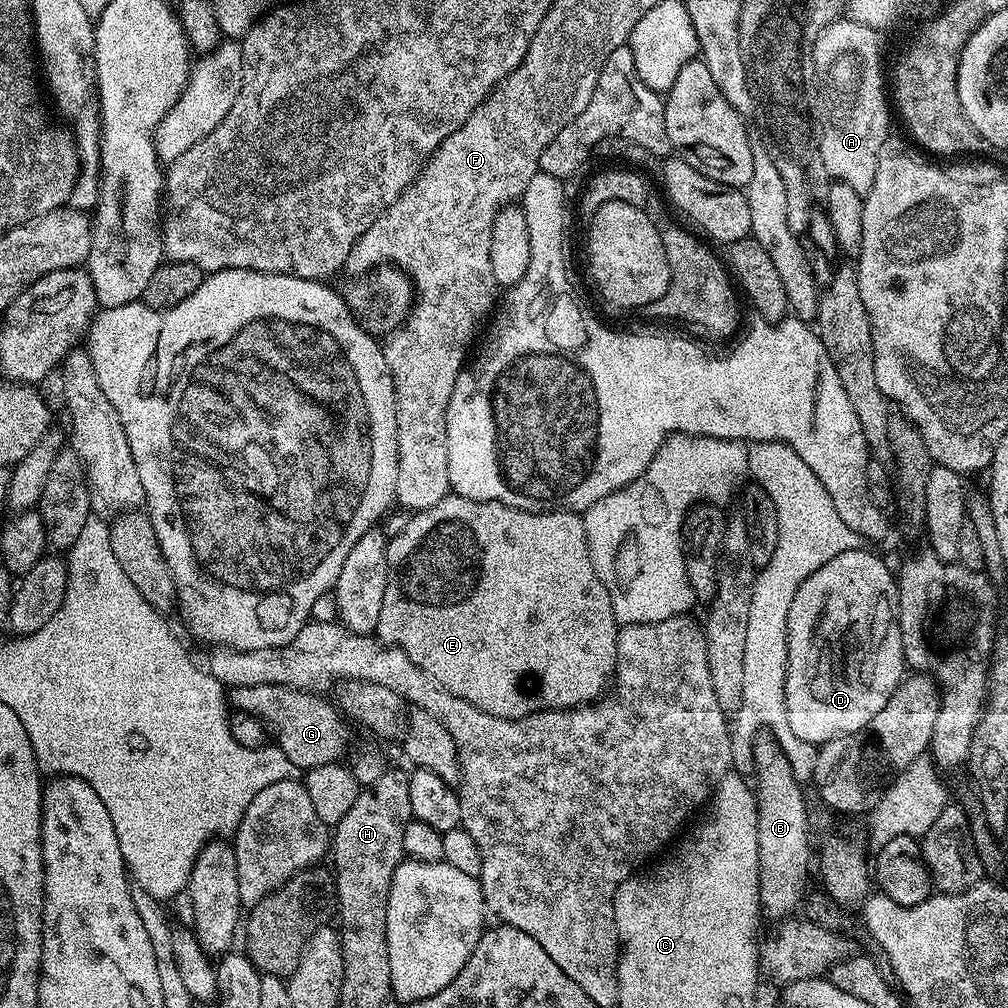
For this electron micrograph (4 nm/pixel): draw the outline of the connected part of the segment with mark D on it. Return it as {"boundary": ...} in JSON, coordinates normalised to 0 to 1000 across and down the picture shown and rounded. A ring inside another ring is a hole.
{"boundary":[[[856,543],[841,545],[813,562],[788,589],[782,617],[779,696],[784,722],[794,734],[814,739],[828,730],[855,724],[891,685],[899,670],[895,629],[891,622],[890,572],[865,548]]]}

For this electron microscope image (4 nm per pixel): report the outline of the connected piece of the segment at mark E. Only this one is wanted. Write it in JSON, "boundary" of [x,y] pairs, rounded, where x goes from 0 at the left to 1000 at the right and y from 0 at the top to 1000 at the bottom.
{"boundary":[[[445,490],[438,494],[438,498],[435,498],[435,502],[427,502],[404,514],[406,516],[398,522],[397,529],[386,535],[383,546],[385,576],[379,589],[379,605],[375,609],[372,625],[372,630],[380,638],[398,643],[407,657],[427,669],[427,673],[431,673],[446,688],[466,696],[466,700],[482,708],[490,708],[490,712],[513,714],[539,702],[573,702],[576,698],[588,697],[604,682],[611,666],[613,616],[607,604],[605,589],[593,573],[589,558],[585,558],[578,511],[559,506],[523,508],[489,496],[467,496]]]}

